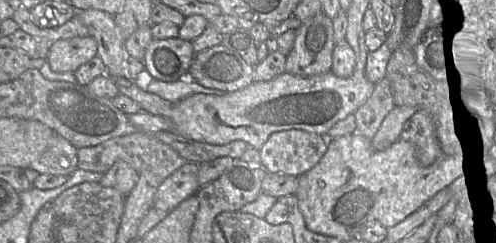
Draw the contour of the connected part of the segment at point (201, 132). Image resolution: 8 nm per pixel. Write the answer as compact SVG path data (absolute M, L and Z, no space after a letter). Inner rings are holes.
M329 72L311 77L282 73L234 92L189 95L173 104L169 119L173 131L184 138L212 145L240 140L259 150L275 132L302 130L323 135L331 125L353 114L367 100L374 85L359 82L353 76L335 77Z

